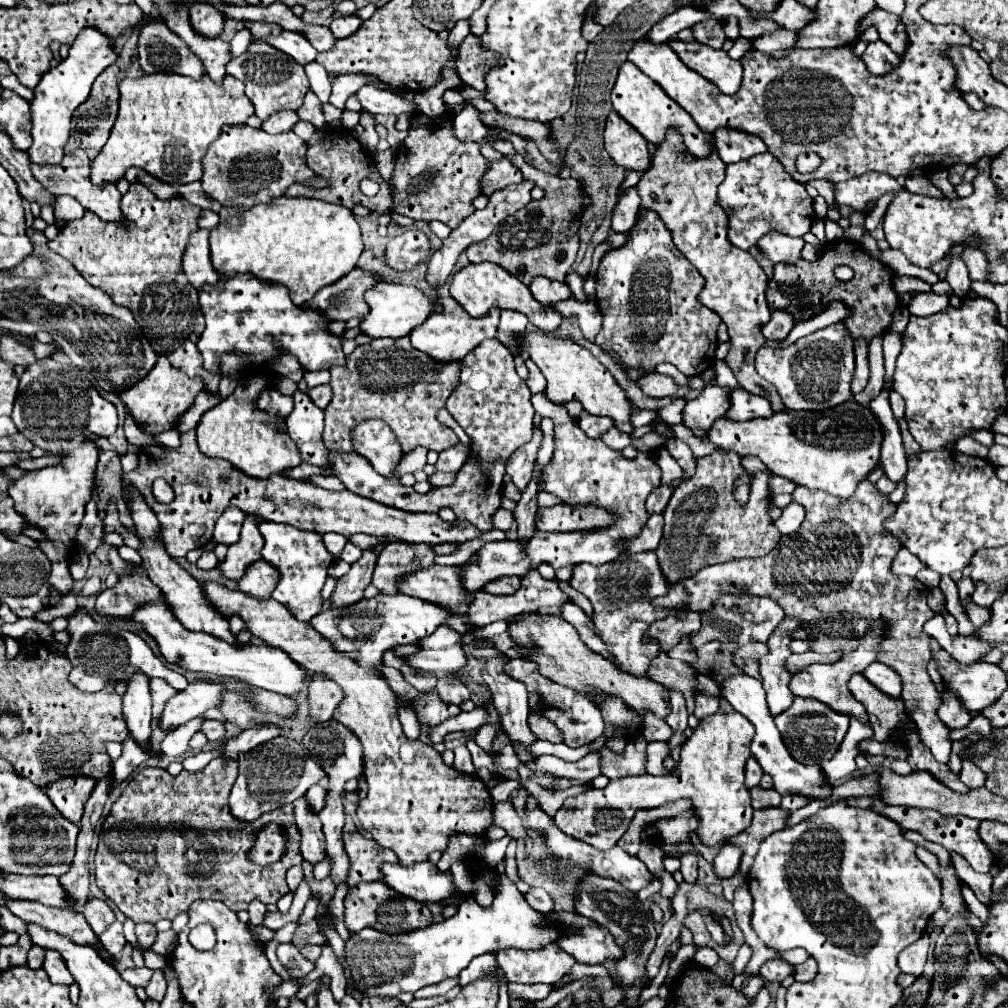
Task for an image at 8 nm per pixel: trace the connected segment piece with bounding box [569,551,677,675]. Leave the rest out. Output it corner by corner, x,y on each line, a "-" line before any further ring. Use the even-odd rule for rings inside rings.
623,553
619,559
599,567
589,563
573,565
569,585
581,591
591,601
593,629
597,629
597,635
611,647
609,651
613,653
619,669
631,675
645,675
651,659
659,655
657,641
653,641
653,637
645,641
645,629
649,629
649,625
653,625
653,621
661,617
677,615
677,609
661,609
653,605
655,597
663,597
671,589
671,583
661,573
657,553
-
649,575
653,575
653,597
649,597

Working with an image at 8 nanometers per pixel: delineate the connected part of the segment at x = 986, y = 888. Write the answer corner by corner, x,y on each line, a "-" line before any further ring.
951,853
951,861
953,861
953,867
955,867
959,879
965,881
973,889
977,899
983,901
985,905
991,903
991,881
993,881
993,877
973,871
973,867
969,867
967,861
963,857
957,857
955,853

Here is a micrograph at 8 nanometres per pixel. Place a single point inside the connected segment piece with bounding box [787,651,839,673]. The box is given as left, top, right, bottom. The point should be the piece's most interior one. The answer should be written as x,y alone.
795,663

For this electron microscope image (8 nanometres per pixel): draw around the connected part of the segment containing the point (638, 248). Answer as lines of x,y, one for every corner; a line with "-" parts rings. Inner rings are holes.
643,209
637,213
635,225
625,233
627,243
611,249
603,255
597,271
597,307
603,313
603,327
595,339
605,353
615,351
621,355
623,363
629,369
645,369
653,371
659,363
675,365
683,375
695,377
701,375
705,369
711,369
715,363
715,349
717,349
717,327
721,319
705,305
699,305
697,295
701,293
705,279
697,269
687,261
687,257
673,245
673,237
661,217
657,213
-
661,311
663,319
637,319
639,313

